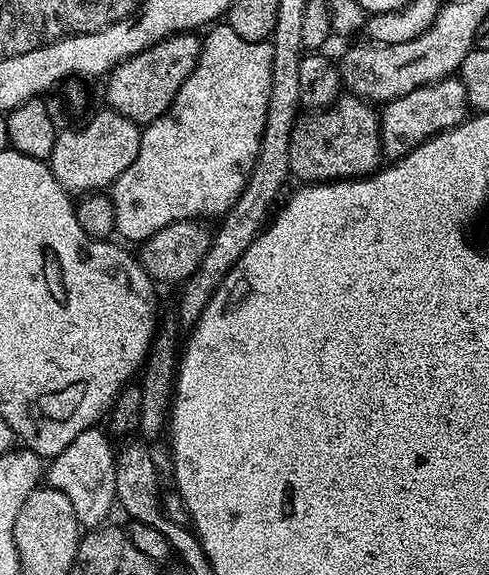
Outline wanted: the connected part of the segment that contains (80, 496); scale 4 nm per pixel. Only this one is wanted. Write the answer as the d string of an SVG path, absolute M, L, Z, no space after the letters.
M90 429L79 433L63 453L59 453L47 467L48 486L64 493L77 514L77 521L82 528L92 529L102 526L109 515L109 510L115 507L117 486L117 456L115 447L109 444L109 439L98 429Z

